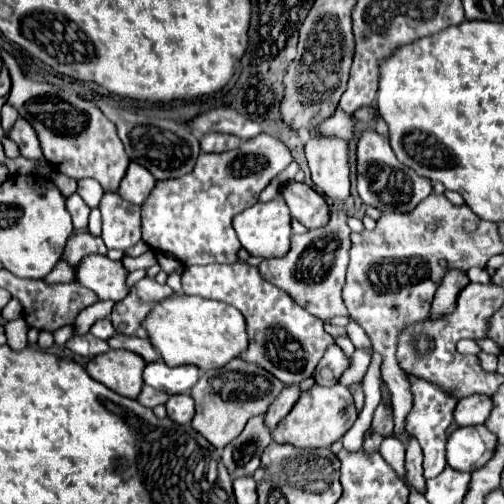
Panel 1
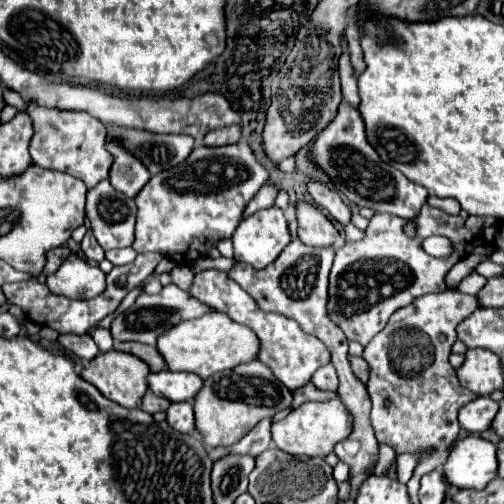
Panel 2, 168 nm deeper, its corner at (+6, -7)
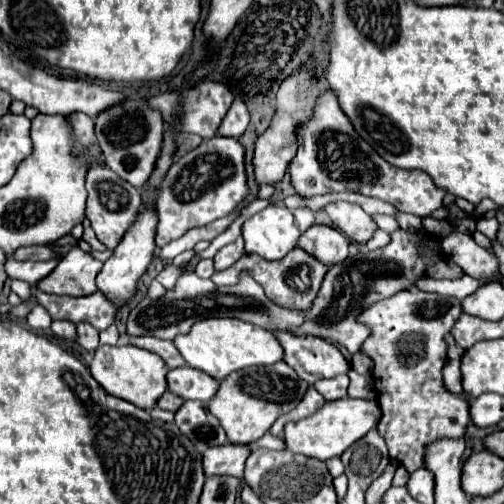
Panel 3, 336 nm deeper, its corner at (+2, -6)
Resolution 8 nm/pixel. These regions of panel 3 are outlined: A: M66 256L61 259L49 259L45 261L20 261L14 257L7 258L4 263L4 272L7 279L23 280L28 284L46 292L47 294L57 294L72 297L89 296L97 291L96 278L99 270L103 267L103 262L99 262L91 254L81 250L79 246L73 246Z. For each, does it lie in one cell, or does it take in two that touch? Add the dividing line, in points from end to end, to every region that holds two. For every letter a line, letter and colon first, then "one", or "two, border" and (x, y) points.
A: two, border (59, 259), (51, 272), (34, 285)

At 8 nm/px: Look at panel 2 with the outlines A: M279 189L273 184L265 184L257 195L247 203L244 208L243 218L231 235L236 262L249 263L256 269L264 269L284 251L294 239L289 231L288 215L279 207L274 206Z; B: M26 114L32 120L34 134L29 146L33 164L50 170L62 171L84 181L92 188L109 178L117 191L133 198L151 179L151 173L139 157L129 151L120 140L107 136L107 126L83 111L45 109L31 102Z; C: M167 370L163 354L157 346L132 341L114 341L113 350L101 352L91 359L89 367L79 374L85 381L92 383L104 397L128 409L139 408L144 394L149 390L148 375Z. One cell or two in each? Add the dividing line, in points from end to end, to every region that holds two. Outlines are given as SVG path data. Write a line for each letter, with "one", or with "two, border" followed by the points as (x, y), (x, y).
A: two, border (273, 206), (261, 208), (244, 217)
B: two, border (107, 136), (104, 146), (112, 158), (108, 172), (109, 177)
C: two, border (113, 350), (116, 349), (135, 354), (151, 371)

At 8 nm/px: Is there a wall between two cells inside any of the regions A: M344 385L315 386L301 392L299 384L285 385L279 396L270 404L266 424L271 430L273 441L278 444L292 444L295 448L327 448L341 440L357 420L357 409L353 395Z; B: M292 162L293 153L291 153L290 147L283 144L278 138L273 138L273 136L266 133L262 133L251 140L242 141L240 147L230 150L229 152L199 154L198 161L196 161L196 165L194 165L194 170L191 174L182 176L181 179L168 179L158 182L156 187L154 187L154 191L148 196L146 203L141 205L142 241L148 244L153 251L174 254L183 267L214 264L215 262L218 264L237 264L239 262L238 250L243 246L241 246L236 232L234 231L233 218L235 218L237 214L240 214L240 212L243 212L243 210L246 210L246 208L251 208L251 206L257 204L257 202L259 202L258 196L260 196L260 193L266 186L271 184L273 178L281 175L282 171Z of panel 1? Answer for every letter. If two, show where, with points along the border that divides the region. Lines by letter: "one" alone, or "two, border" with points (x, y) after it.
A: two, border (301, 392), (287, 414), (272, 430)
B: one

